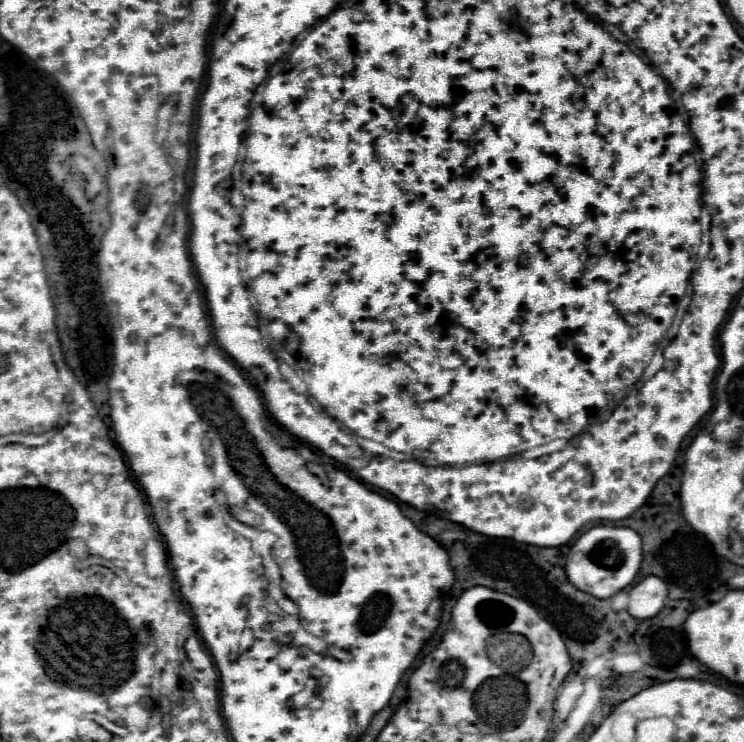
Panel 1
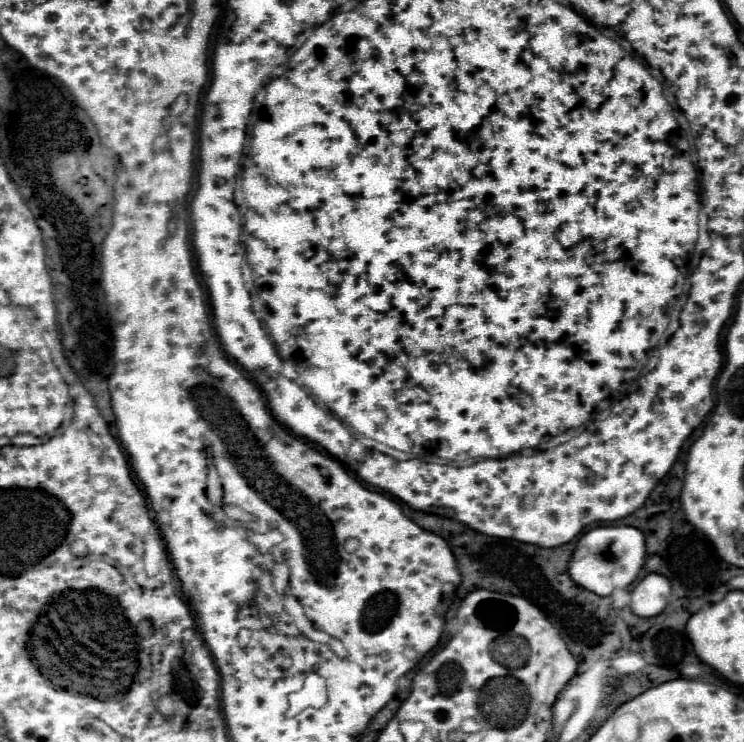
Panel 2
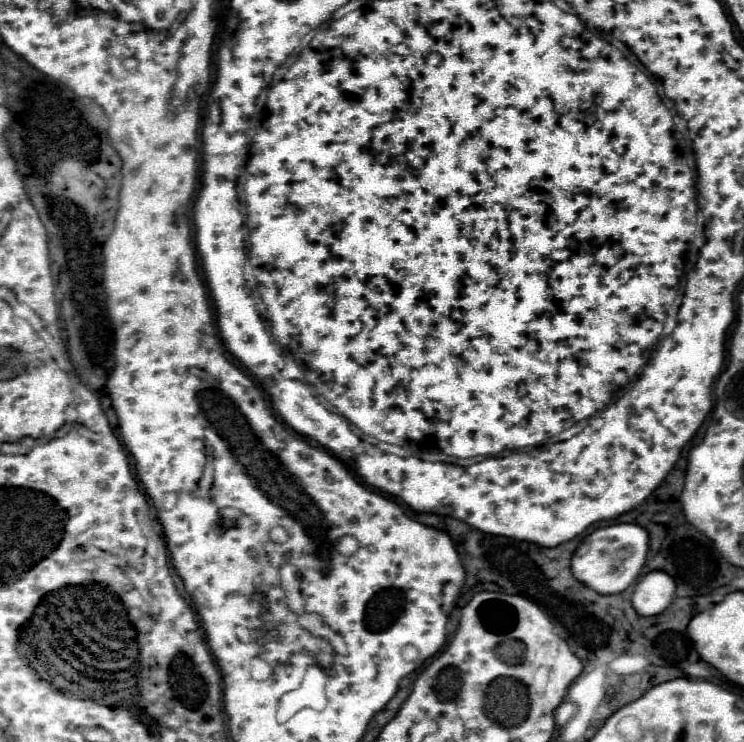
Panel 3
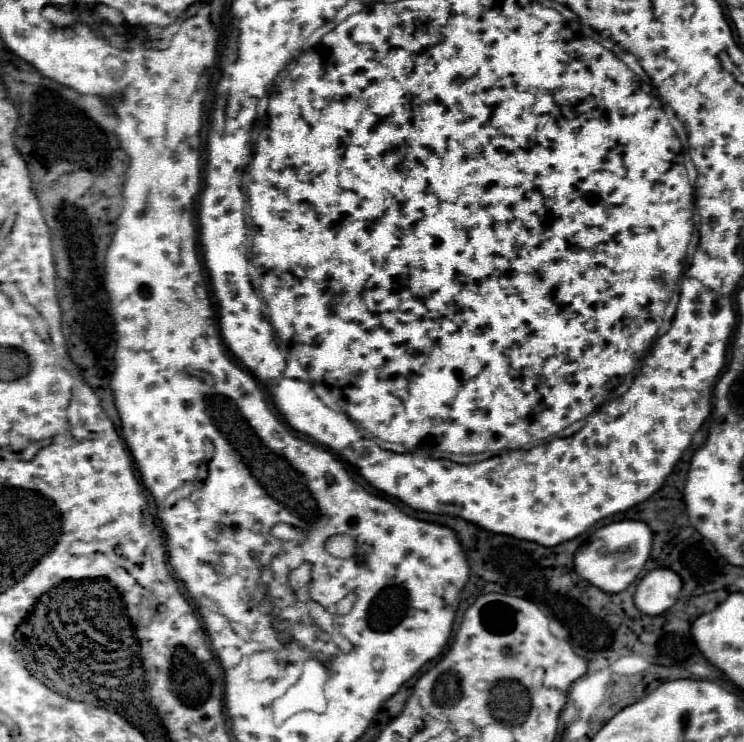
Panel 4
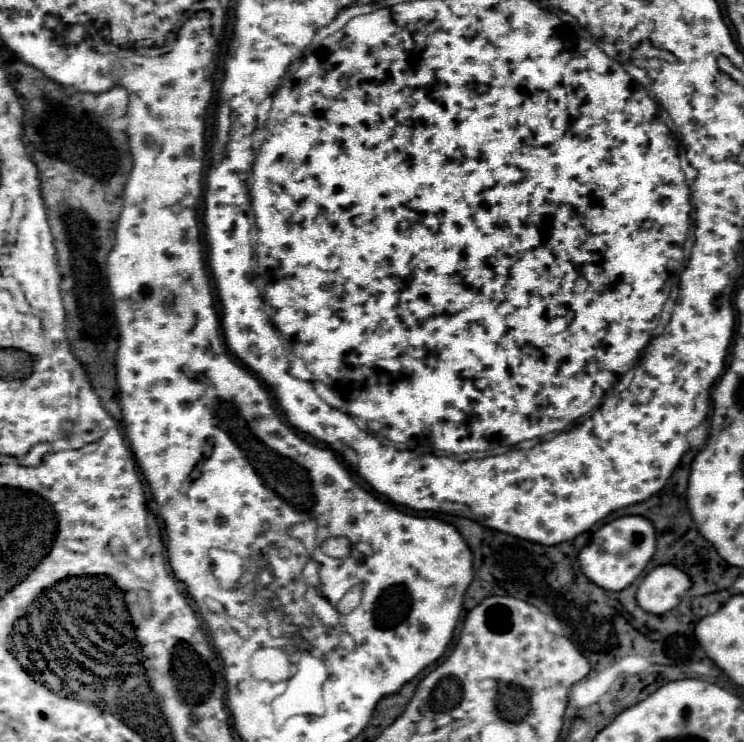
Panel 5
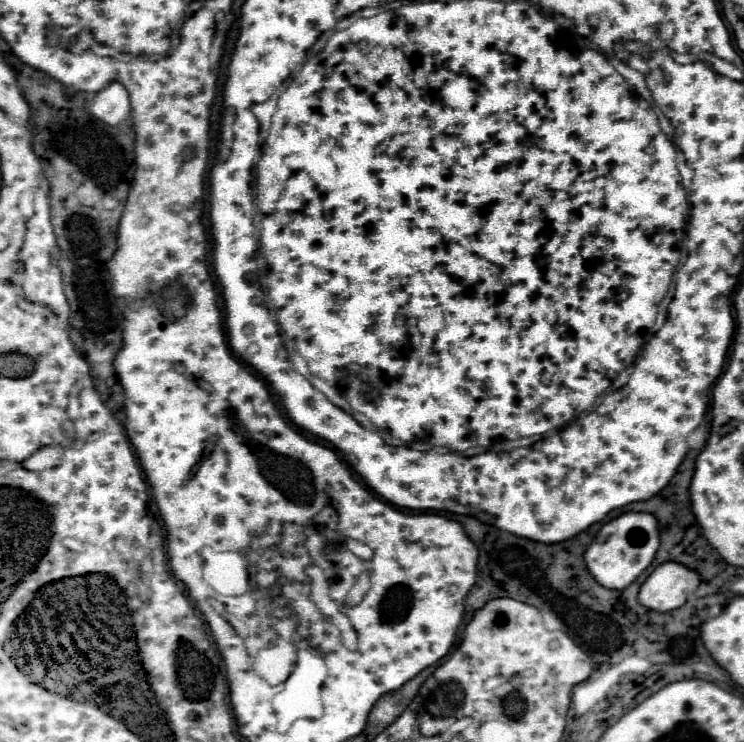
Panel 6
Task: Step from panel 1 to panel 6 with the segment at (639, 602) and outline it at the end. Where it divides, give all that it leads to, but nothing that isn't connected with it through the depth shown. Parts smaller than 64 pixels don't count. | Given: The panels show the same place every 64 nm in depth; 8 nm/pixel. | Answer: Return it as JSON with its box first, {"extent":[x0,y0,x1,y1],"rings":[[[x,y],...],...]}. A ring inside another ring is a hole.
{"extent":[638,562,698,612],"rings":[[[664,562],[640,586],[638,602],[654,612],[670,612],[680,608],[698,584],[698,572],[678,562]]]}

